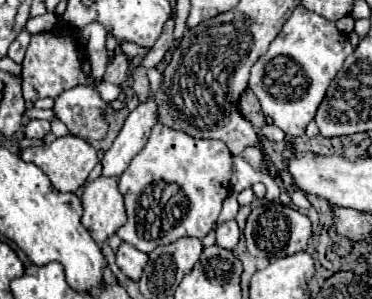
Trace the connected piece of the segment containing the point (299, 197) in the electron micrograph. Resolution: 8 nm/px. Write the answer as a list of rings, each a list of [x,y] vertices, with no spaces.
[[[290,184],[290,188],[288,188],[288,194],[290,194],[290,198],[292,198],[292,204],[296,206],[296,208],[310,208],[310,202],[308,202],[308,198],[306,198],[306,194],[296,186],[296,184]]]

